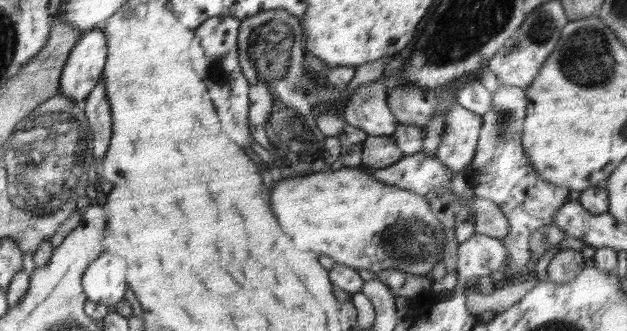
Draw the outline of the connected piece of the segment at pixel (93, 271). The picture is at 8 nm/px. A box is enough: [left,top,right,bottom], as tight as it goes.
[83,251,128,307]

